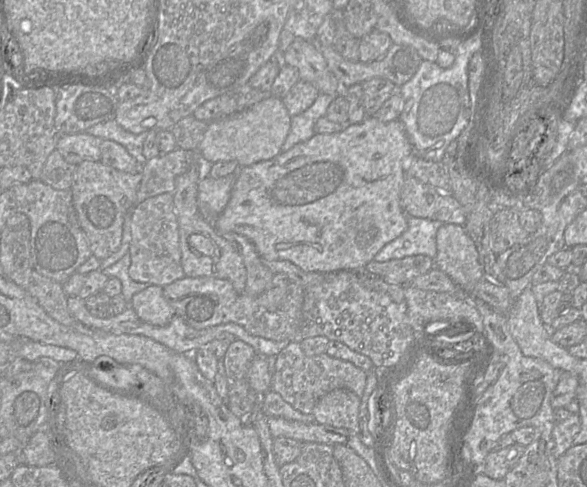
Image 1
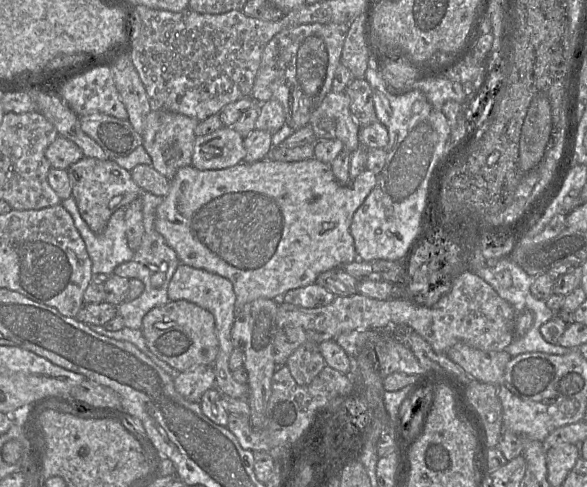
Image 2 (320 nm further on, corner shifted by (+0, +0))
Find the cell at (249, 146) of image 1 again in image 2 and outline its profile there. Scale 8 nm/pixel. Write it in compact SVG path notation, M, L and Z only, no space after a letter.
M232 127L196 137L191 165L198 170L220 170L244 161L244 138Z

